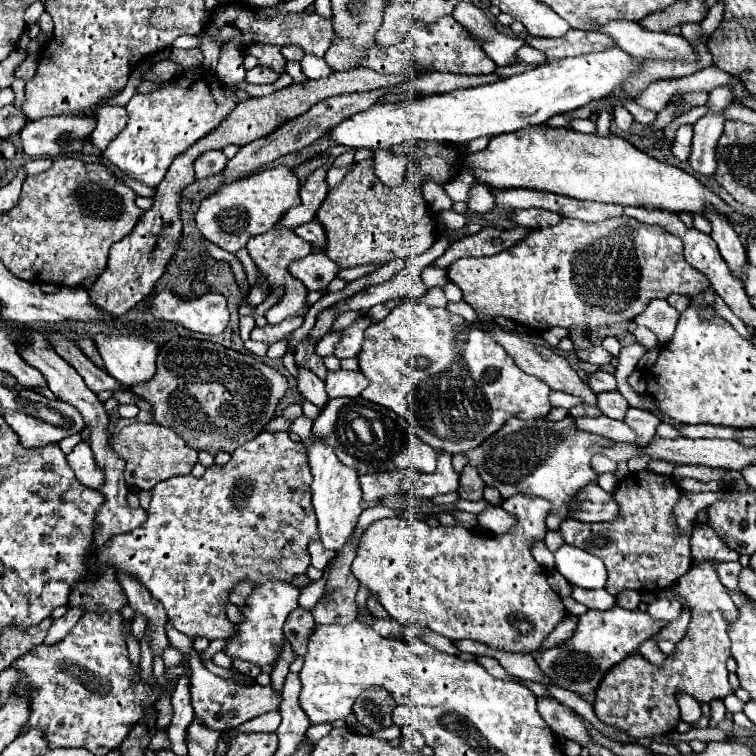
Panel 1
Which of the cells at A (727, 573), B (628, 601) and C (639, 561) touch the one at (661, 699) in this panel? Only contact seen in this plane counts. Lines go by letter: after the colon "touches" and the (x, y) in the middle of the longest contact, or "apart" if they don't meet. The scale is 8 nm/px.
A: touches (719, 579)
B: apart
C: touches (680, 577)

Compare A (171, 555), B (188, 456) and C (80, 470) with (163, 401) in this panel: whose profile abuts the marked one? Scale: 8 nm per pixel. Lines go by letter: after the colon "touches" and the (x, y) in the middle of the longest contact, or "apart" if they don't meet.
A: touches (246, 442)
B: touches (177, 434)
C: apart

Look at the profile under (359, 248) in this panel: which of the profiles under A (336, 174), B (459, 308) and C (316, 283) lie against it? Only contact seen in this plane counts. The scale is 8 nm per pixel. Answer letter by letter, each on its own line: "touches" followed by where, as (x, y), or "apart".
A: touches (344, 176)
B: apart
C: touches (332, 260)

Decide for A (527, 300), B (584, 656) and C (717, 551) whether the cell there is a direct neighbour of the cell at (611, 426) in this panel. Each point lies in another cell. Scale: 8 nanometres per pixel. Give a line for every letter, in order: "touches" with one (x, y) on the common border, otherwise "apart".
A: apart
B: apart
C: apart

